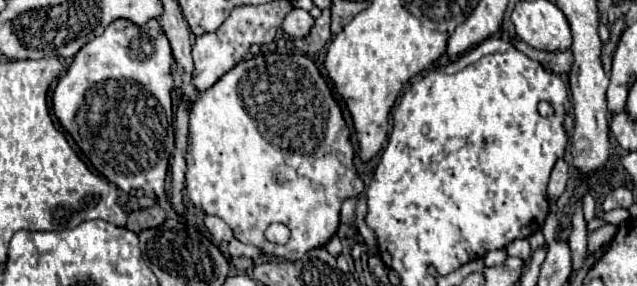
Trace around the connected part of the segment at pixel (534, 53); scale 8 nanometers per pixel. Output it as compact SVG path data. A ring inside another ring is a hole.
M514 40L512 42L520 52L524 52L528 58L540 62L546 70L552 70L554 74L568 74L572 68L572 50L564 50L564 52L544 52L544 50L536 50L528 44L524 44L522 40Z

